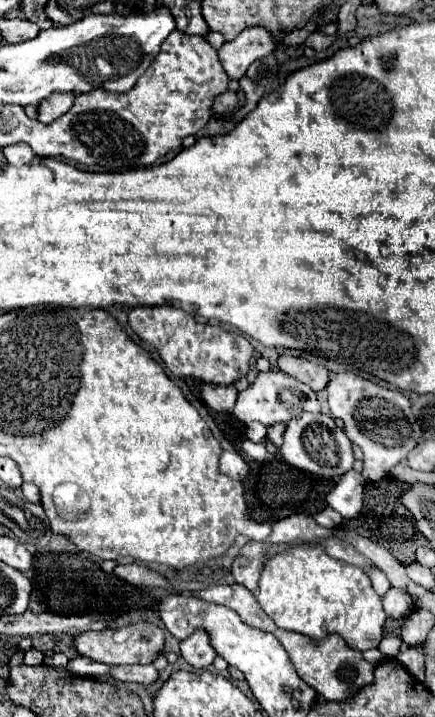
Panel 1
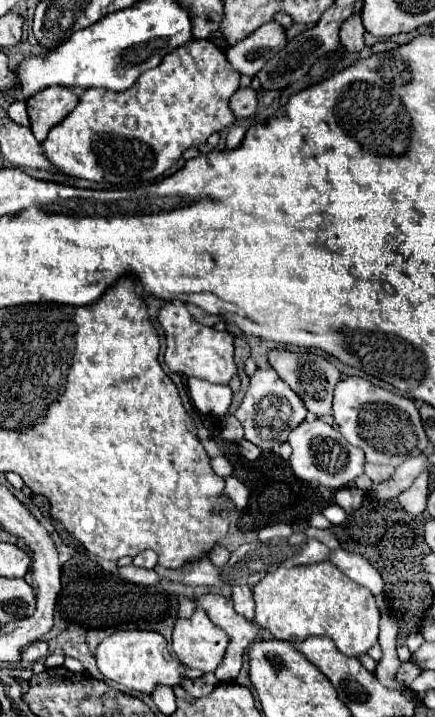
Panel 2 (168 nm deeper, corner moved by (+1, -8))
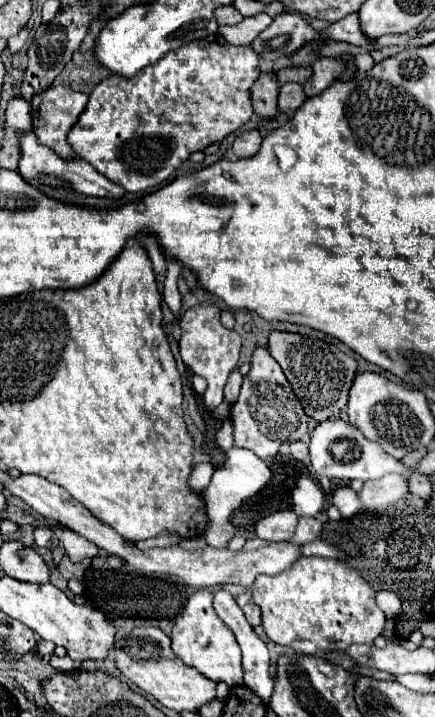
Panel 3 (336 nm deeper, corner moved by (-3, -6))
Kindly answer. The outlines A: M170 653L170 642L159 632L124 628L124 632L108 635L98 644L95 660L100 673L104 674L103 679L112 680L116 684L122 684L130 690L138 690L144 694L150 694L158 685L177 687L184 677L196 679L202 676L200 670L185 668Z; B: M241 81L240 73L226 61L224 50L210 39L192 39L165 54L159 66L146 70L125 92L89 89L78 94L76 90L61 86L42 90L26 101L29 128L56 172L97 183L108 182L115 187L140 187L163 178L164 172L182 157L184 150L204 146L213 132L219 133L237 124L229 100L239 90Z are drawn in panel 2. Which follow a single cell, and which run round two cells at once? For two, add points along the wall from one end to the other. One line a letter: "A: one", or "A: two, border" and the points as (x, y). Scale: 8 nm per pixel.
A: one
B: two, border (79, 94), (73, 108), (47, 132), (43, 140), (39, 141)

